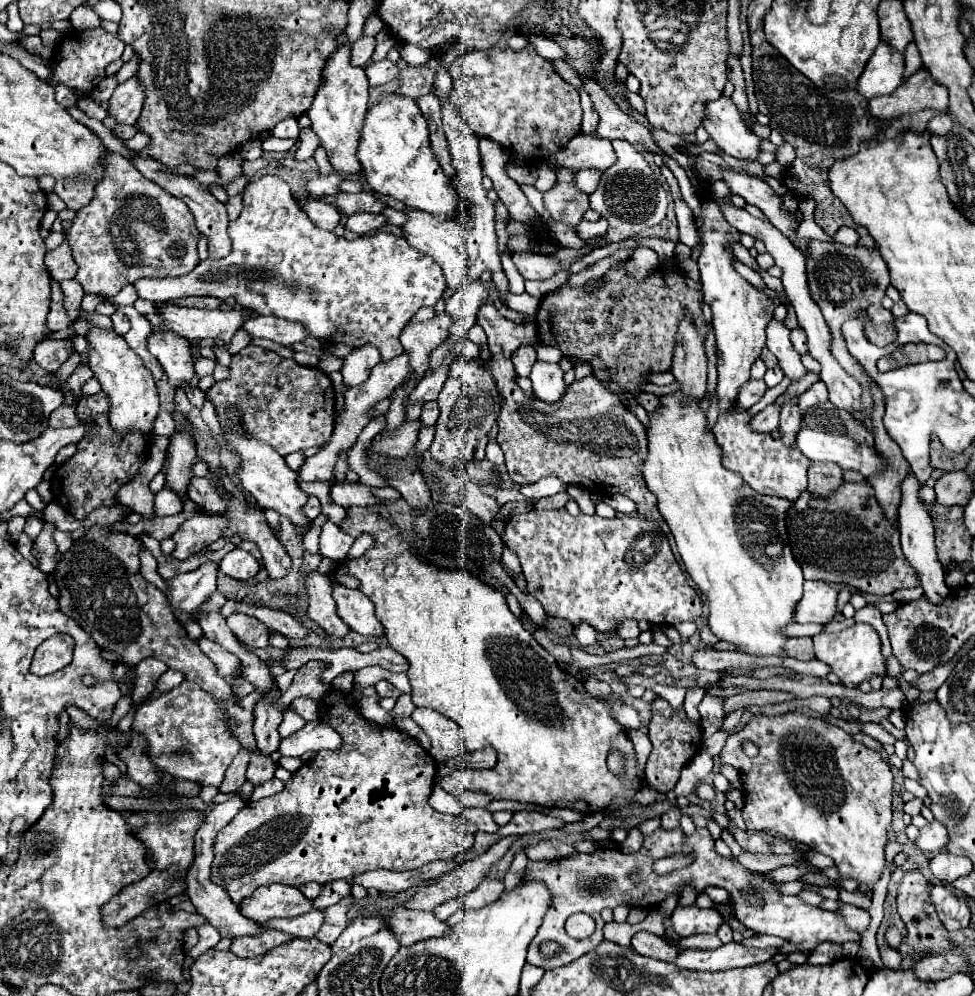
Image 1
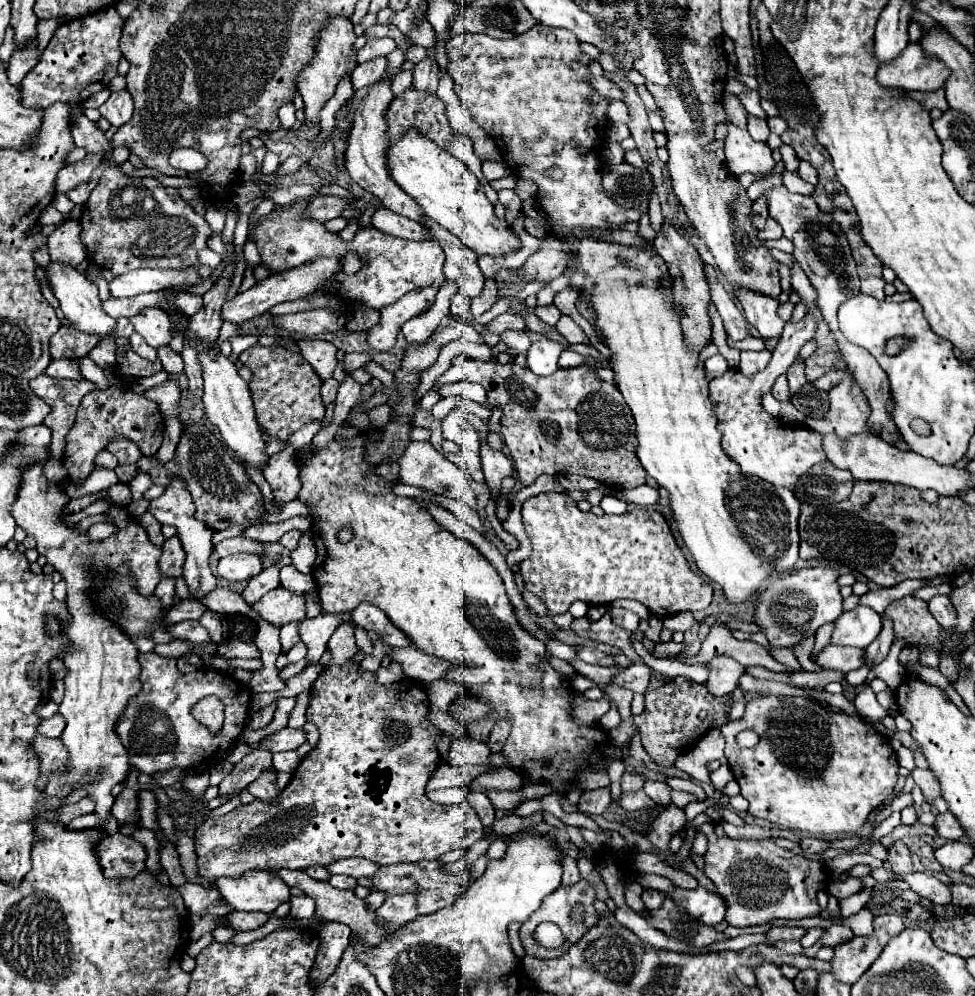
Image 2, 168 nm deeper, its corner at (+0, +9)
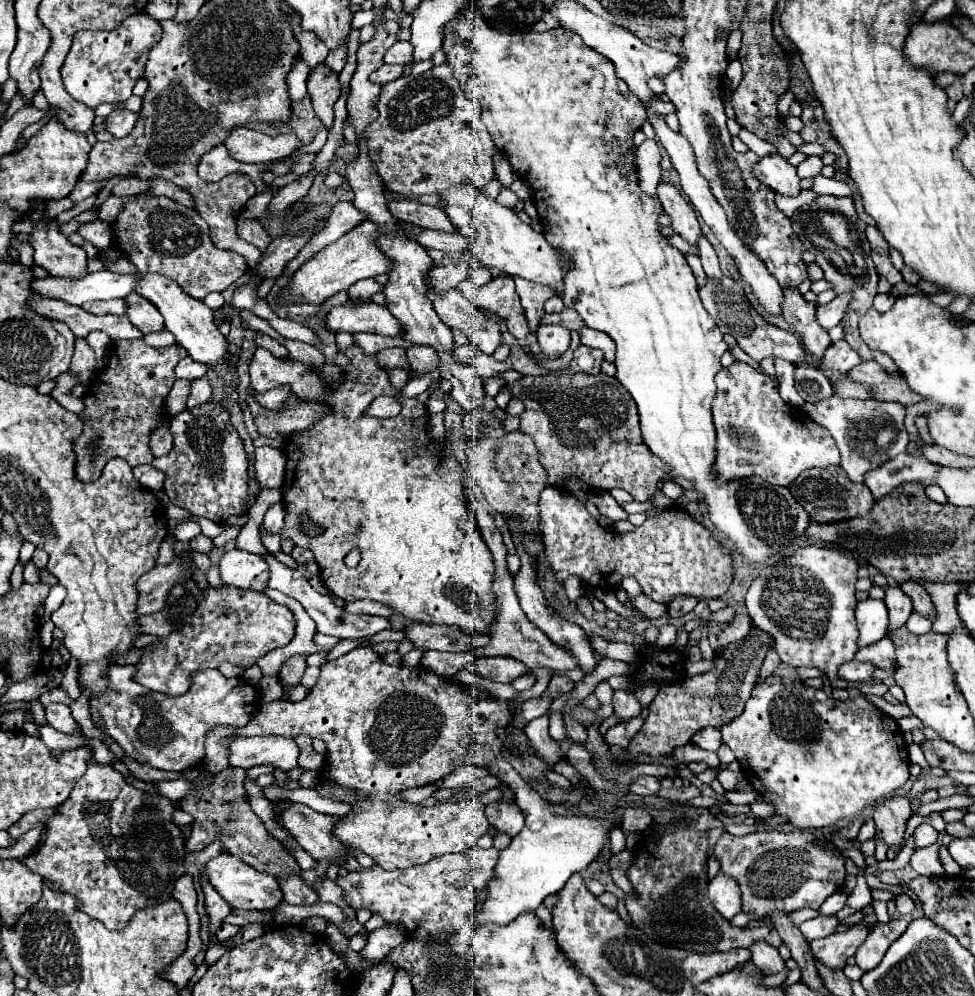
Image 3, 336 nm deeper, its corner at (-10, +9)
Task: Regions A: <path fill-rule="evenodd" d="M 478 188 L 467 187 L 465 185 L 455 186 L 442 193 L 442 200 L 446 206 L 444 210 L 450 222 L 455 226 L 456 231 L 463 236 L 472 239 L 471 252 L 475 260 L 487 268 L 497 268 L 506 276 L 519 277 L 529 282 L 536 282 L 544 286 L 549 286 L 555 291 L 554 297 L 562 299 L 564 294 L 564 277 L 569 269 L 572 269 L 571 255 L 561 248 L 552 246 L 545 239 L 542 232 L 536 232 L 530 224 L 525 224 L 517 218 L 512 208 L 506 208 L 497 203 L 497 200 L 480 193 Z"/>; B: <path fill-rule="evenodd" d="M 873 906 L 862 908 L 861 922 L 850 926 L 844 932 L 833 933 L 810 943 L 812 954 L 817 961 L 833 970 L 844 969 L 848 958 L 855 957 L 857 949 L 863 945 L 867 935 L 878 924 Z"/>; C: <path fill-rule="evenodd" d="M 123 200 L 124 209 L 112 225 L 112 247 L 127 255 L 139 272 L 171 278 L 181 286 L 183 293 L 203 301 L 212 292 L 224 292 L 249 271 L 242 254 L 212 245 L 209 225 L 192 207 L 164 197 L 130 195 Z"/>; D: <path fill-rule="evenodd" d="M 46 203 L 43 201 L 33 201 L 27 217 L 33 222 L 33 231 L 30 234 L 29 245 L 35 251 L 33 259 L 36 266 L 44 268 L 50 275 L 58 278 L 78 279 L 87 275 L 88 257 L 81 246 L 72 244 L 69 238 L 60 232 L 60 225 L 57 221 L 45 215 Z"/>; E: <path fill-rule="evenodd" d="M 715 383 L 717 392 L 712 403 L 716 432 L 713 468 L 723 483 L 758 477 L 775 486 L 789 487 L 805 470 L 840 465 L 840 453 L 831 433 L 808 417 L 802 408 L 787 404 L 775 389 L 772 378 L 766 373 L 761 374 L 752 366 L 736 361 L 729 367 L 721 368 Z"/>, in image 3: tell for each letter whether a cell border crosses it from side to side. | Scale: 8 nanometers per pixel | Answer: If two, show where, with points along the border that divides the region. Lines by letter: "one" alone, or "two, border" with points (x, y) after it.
A: one
B: one
C: one
D: one
E: one

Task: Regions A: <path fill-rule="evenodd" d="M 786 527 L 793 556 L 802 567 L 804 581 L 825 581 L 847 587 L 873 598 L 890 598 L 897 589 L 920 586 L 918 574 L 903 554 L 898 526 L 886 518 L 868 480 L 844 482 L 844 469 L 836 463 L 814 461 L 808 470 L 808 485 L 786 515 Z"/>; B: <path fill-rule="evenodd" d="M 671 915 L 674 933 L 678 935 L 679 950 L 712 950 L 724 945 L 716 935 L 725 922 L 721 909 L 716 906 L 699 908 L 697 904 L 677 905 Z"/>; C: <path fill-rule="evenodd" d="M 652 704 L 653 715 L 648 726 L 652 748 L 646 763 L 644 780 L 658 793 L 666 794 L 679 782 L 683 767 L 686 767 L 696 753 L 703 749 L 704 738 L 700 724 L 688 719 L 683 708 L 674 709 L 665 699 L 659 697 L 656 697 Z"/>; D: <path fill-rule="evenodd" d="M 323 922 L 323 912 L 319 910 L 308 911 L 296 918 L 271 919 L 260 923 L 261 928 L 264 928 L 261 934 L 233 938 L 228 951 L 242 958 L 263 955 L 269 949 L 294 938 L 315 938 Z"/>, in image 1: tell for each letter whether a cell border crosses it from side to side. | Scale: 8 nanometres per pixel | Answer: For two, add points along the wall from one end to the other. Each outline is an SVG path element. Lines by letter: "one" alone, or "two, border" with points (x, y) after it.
A: two, border (843, 481), (828, 497), (817, 497), (805, 490)
B: two, border (715, 934), (696, 933), (679, 938)
C: one
D: two, border (264, 930), (279, 929), (294, 937)

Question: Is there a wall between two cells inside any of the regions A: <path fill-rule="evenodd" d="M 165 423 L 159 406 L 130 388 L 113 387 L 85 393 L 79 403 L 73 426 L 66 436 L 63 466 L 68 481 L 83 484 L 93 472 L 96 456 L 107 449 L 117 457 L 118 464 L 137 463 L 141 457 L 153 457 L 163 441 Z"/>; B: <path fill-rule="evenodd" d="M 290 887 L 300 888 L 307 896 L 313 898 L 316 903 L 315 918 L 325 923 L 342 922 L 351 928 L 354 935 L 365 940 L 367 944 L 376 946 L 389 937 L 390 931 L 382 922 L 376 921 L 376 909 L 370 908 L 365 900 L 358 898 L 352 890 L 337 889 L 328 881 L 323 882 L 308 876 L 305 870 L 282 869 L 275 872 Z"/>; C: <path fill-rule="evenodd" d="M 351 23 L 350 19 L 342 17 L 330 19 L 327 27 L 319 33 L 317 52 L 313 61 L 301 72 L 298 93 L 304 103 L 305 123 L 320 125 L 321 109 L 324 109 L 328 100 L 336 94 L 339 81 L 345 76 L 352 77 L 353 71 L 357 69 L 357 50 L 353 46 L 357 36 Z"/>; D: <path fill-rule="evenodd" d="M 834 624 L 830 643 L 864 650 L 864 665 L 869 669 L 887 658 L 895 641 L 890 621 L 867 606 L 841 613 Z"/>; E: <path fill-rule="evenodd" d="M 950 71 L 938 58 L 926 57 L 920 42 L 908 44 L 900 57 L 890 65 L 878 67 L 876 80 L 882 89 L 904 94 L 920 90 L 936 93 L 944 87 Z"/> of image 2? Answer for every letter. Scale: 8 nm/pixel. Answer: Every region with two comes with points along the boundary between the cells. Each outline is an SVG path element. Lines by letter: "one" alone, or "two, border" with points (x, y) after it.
A: two, border (107, 448), (106, 446), (114, 438), (124, 437), (130, 439), (135, 444), (142, 456)
B: one
C: one
D: two, border (882, 617), (881, 629), (864, 650)
E: one

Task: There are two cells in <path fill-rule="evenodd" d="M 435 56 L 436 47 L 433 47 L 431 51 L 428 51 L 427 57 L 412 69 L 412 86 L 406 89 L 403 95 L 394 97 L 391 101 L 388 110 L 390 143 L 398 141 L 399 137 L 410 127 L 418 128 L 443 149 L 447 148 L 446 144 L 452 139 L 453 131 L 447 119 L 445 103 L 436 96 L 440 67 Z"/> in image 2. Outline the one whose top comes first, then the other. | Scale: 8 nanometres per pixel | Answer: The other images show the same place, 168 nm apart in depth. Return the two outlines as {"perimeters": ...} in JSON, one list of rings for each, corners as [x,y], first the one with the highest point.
{"perimeters":[[[[436,47],[428,51],[426,58],[418,62],[413,68],[413,81],[412,88],[418,90],[418,93],[426,93],[436,95],[439,83],[439,69],[438,62],[436,61]]],[[[412,87],[403,95],[394,97],[389,105],[388,121],[390,143],[398,141],[410,127],[418,128],[441,148],[452,139],[452,127],[446,115],[445,103],[436,95],[418,93]]]]}

